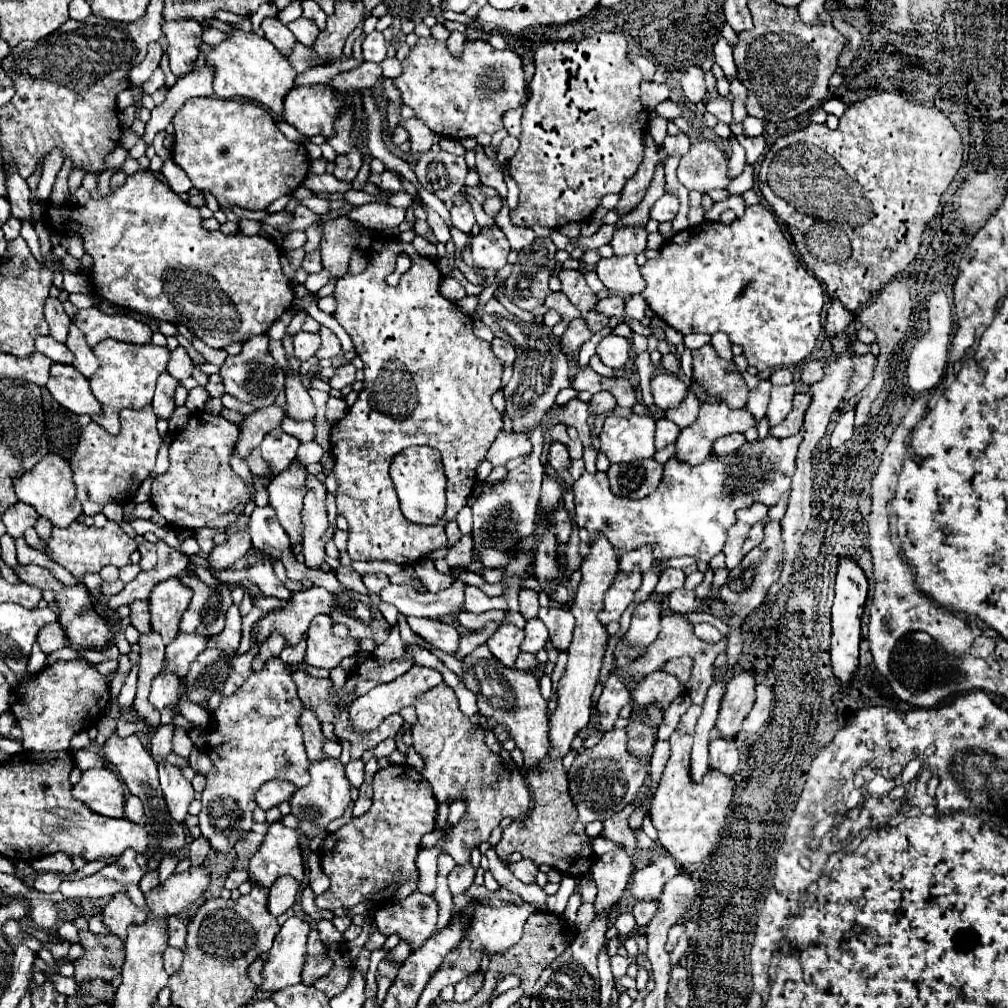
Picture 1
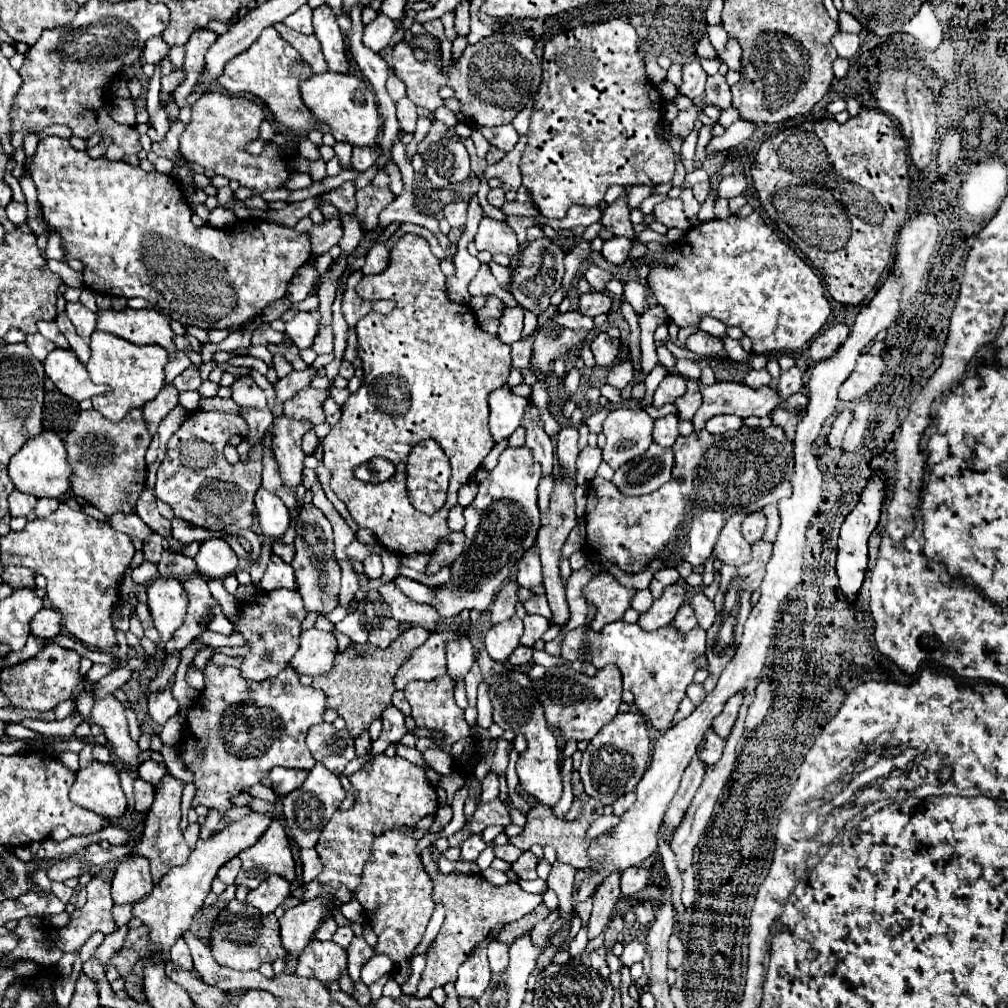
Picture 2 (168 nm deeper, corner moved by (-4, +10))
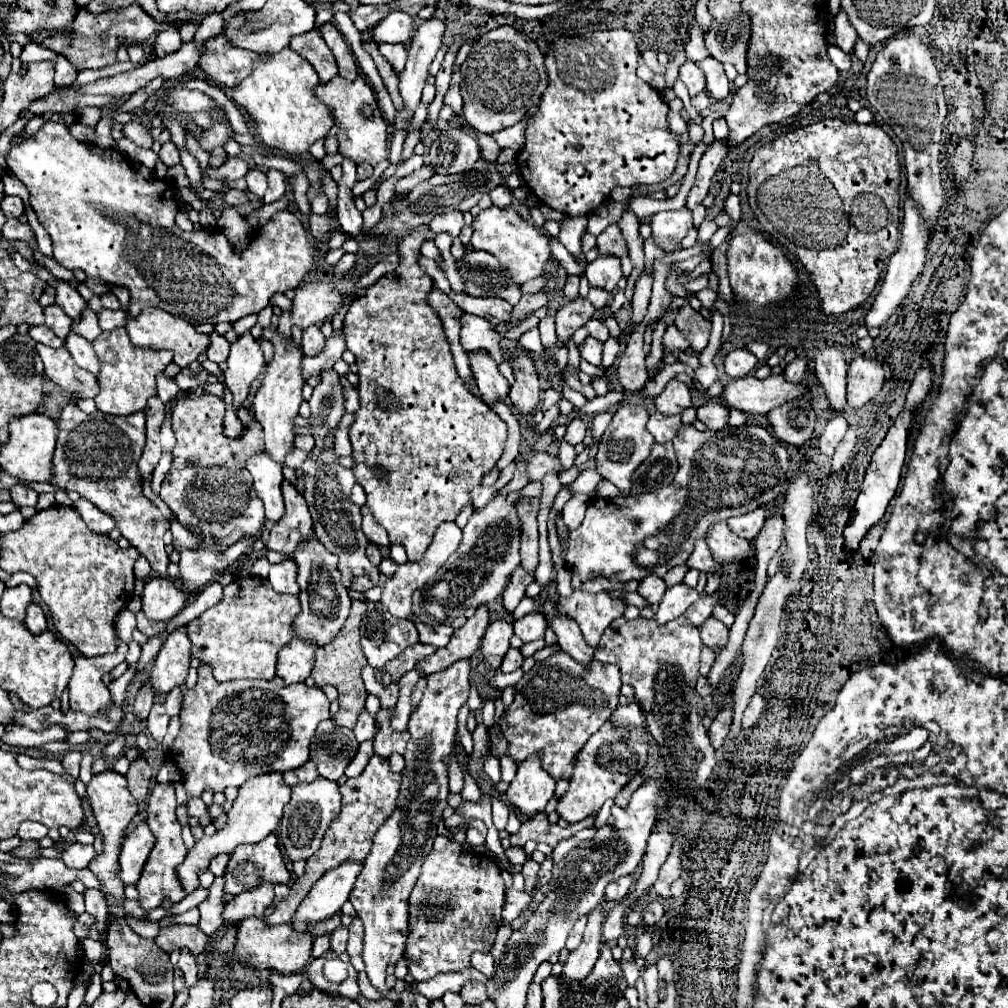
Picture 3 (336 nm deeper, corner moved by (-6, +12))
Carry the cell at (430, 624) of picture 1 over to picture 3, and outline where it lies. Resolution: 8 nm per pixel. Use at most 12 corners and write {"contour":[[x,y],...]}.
{"contour":[[470,660],[428,676],[394,814],[350,902],[382,994],[404,956],[408,898],[448,806],[444,758]]}

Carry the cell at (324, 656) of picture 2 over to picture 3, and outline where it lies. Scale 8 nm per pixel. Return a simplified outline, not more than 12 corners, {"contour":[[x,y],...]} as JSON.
{"contour":[[290,640],[278,654],[278,676],[304,682],[314,668],[314,644]]}

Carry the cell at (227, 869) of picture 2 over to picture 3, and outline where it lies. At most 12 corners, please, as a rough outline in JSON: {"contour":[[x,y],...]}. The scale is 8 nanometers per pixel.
{"contour":[[220,854],[210,862],[214,876],[224,876],[228,854]]}

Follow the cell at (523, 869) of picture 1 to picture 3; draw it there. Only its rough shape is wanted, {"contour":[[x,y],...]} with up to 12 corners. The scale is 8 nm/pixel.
{"contour":[[534,860],[522,864],[526,892],[536,884],[538,864]]}

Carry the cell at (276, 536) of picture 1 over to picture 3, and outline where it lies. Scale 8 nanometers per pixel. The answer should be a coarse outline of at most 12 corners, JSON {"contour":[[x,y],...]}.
{"contour":[[268,452],[246,462],[266,520],[276,524],[284,512],[280,492],[282,464]]}

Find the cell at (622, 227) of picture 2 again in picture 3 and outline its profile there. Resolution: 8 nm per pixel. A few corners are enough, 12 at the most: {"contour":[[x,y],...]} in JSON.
{"contour":[[610,224],[598,236],[600,254],[618,258],[628,254],[618,224]]}

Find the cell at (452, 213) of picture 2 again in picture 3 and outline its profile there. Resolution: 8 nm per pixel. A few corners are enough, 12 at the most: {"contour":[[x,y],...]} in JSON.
{"contour":[[448,212],[430,222],[432,232],[450,232],[454,238],[464,226],[462,212]]}

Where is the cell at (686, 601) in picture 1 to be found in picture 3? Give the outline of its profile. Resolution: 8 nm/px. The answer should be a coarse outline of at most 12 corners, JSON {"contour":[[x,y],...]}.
{"contour":[[708,616],[700,636],[708,648],[724,648],[728,628]]}

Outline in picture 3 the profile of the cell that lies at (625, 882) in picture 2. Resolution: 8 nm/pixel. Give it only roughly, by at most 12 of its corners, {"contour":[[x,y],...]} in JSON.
{"contour":[[634,876],[610,882],[606,886],[606,900],[622,900],[628,894]]}

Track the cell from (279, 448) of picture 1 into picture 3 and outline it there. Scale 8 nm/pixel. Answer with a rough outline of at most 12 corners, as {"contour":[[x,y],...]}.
{"contour":[[282,482],[286,514],[270,530],[268,550],[292,558],[310,538],[312,516],[306,498]]}

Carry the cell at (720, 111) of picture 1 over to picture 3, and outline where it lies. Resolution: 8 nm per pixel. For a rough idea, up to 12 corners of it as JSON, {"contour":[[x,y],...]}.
{"contour":[[714,58],[698,62],[706,90],[716,102],[730,96],[730,82]]}

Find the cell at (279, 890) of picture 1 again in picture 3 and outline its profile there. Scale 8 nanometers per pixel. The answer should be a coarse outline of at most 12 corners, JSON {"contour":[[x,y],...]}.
{"contour":[[274,884],[234,896],[224,906],[224,924],[264,916]]}

